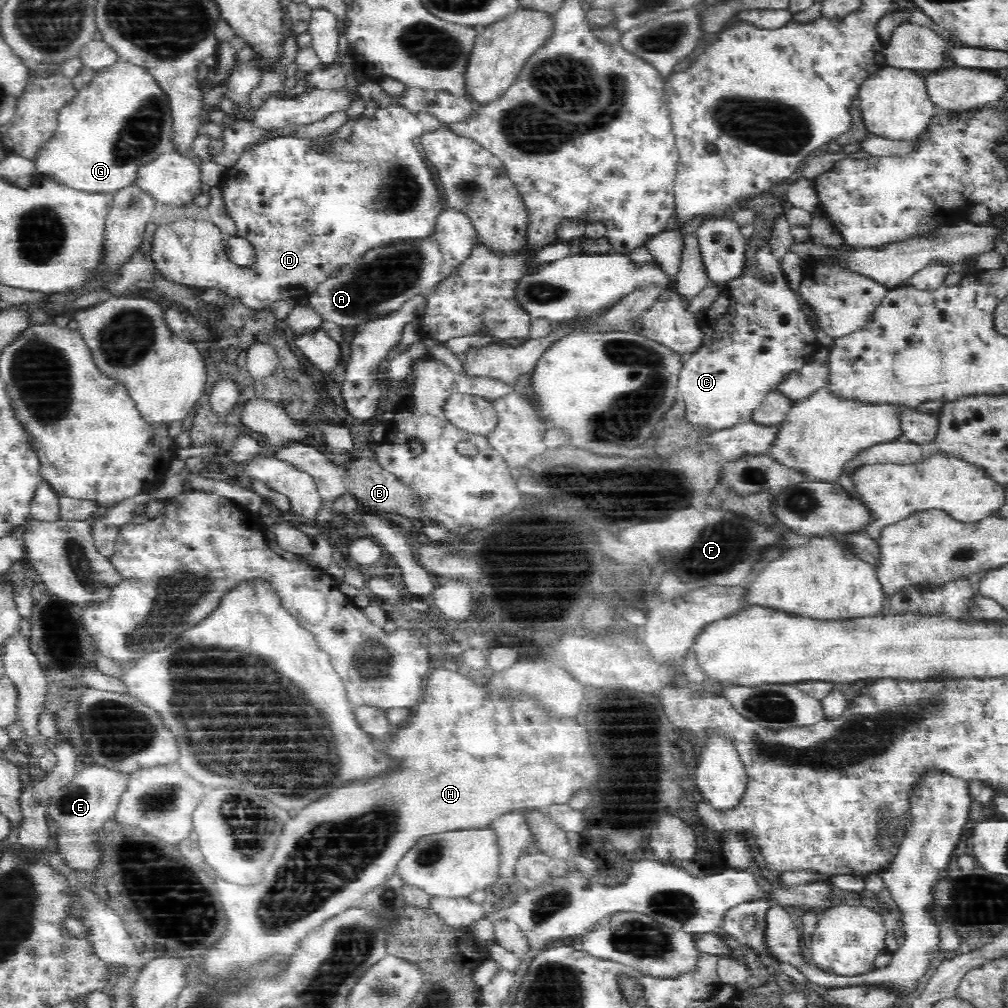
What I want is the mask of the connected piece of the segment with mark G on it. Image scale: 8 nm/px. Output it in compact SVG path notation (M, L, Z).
M119 61L118 64L110 66L104 70L97 71L96 76L92 79L92 82L85 86L82 90L77 92L77 96L70 102L63 105L58 110L57 125L55 131L37 148L35 152L33 163L34 170L38 177L42 180L55 182L60 186L72 190L78 190L87 194L113 194L117 190L131 185L138 180L138 174L141 172L144 166L149 165L150 162L161 157L162 154L168 154L172 152L173 148L170 144L172 132L172 117L170 114L170 105L168 105L168 97L158 88L158 85L154 82L154 79L147 73L146 69L138 68Z

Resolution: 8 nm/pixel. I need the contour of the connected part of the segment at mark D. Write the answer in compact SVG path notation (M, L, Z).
M400 107L394 109L383 109L377 111L376 120L362 120L355 122L353 134L348 140L337 140L334 146L328 150L328 154L320 154L312 149L310 138L298 139L294 136L277 136L270 138L264 144L256 144L243 152L240 158L226 169L222 177L220 186L222 187L222 199L229 217L235 222L237 237L247 240L255 249L256 257L254 266L242 268L234 266L228 258L225 246L225 237L208 220L182 220L180 222L157 227L153 235L152 254L154 261L157 262L158 269L162 271L162 276L172 282L182 283L186 286L200 287L203 290L217 286L224 290L228 296L240 298L244 304L251 308L258 309L269 307L274 302L281 300L294 299L296 301L306 298L325 278L332 276L342 265L355 261L370 249L389 247L396 244L412 244L413 242L428 241L437 232L438 218L444 212L444 202L440 196L440 188L434 180L432 170L428 168L428 162L422 158L420 150L416 148L416 140L424 133L432 132L441 125L434 117L429 114L412 114Z

